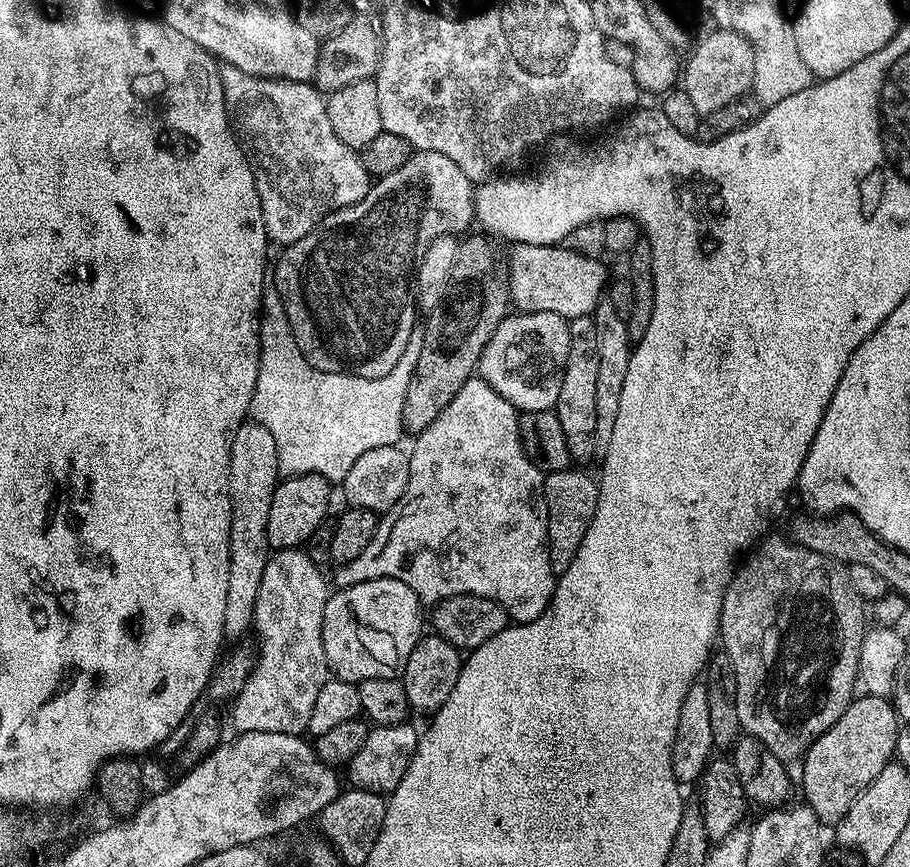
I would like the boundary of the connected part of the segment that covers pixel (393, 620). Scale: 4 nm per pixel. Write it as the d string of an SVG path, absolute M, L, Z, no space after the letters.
M383 576L333 591L325 602L321 624L321 640L329 673L353 686L364 679L399 677L410 652L422 637L420 611L422 605L414 590L410 590L406 582L394 578Z

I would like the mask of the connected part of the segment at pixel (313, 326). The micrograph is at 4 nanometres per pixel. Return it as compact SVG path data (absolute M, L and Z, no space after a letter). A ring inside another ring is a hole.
M416 152L409 155L408 160L402 166L398 166L386 175L379 177L374 186L369 187L368 195L361 198L359 204L351 204L349 208L339 212L331 212L324 221L317 224L311 232L308 232L298 242L287 245L280 256L280 261L276 264L276 288L275 295L279 296L284 303L286 318L294 326L294 335L298 342L298 350L302 350L304 355L309 357L316 366L326 366L327 371L342 372L349 376L361 376L362 378L382 378L394 370L394 362L402 358L402 350L406 350L406 342L410 342L410 334L417 327L416 308L408 304L414 297L410 281L413 279L417 268L417 261L421 253L429 250L429 244L438 236L447 237L449 234L460 234L464 232L474 220L474 184L446 158L437 152Z

